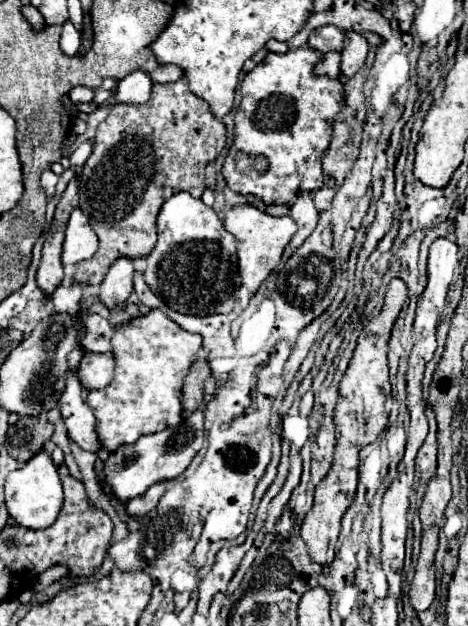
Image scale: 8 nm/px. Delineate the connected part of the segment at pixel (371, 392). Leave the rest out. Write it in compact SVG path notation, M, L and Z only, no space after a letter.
M392 280L386 290L386 300L380 314L360 332L358 344L350 358L350 364L340 380L340 394L334 410L334 424L336 424L336 452L330 472L322 478L322 482L314 490L314 506L306 514L300 536L308 546L308 554L318 564L330 564L336 552L336 538L340 532L340 520L356 494L356 480L358 480L358 450L364 444L374 442L380 432L388 426L388 414L384 410L386 396L390 394L388 382L388 340L398 318L402 304L406 300L406 284L402 280Z

